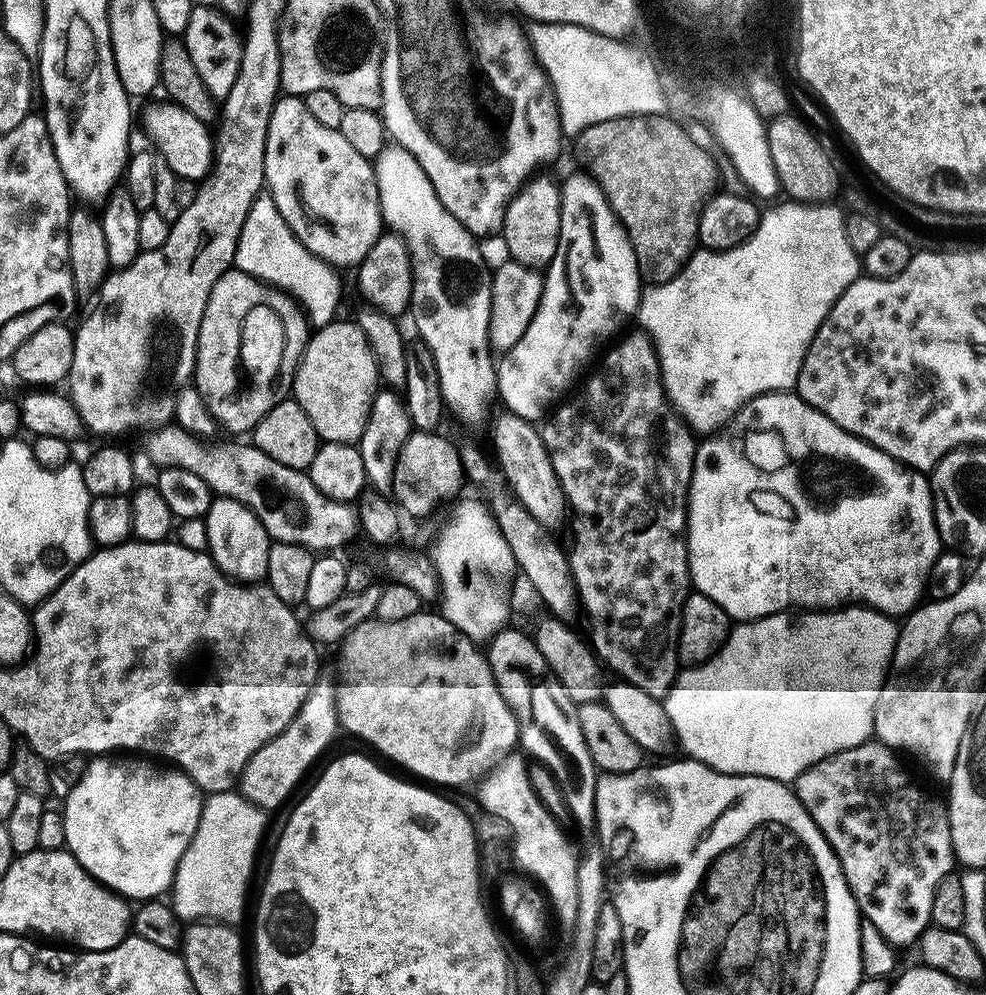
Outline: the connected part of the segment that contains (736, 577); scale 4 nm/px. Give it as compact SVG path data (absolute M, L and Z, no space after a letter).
M792 390L755 396L723 428L699 441L696 461L692 464L692 481L688 483L686 543L688 574L695 591L714 598L714 602L718 602L718 606L722 606L722 610L726 610L726 614L736 622L761 620L764 616L789 610L839 610L845 606L867 606L893 618L903 617L921 603L920 595L925 595L932 567L942 551L936 514L932 511L929 477L901 464L873 444L851 436Z

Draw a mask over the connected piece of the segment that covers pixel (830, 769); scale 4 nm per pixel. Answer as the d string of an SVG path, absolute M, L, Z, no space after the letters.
M872 738L866 744L835 752L833 756L811 764L794 781L797 798L832 847L863 917L860 922L860 965L861 973L867 979L891 975L894 954L886 943L897 944L900 948L915 945L924 929L932 924L930 905L934 903L934 886L953 871L954 865L947 803L927 792L904 769L899 758L893 749Z

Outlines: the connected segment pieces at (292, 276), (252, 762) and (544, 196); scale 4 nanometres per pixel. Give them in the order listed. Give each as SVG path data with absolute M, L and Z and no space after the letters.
M270 194L257 196L250 206L250 214L246 214L242 234L236 243L234 264L247 276L254 276L270 286L279 286L291 293L299 300L313 325L323 326L337 319L336 307L340 304L340 280L336 277L337 269L316 257L293 234Z
M317 682L312 692L300 708L300 713L288 724L288 729L279 732L268 744L263 744L248 759L243 772L238 777L238 791L244 799L257 808L276 808L296 788L296 783L304 776L304 771L323 754L328 743L338 733L336 718L336 693L333 685Z
M533 179L527 183L516 199L508 205L504 215L502 237L508 247L507 255L522 266L537 270L547 269L558 250L560 237L560 188L548 180Z

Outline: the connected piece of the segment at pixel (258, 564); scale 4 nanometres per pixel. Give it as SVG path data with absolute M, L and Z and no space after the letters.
M213 499L203 524L208 535L207 551L225 576L237 582L260 582L267 577L270 534L247 505L237 500Z

